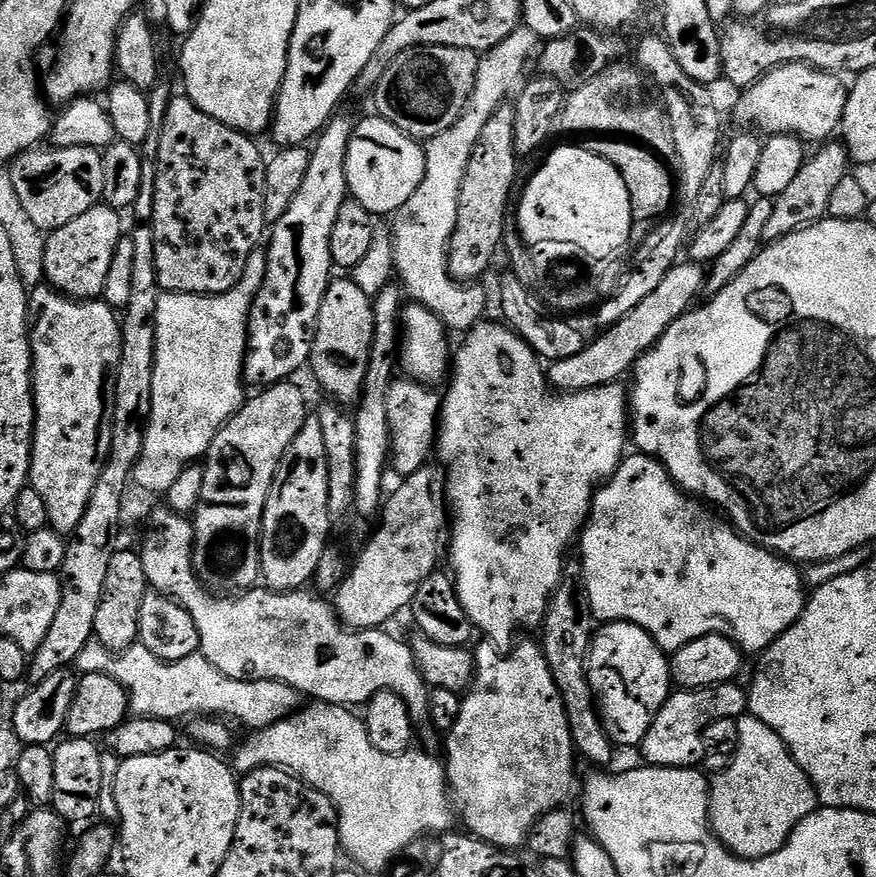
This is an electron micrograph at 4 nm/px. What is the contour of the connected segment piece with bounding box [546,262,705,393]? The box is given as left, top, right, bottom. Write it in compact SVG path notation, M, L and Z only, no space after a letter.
M677 262L670 274L662 278L662 283L639 306L634 306L626 318L607 325L601 331L604 333L593 344L592 341L585 343L584 348L570 358L551 361L546 368L549 385L559 393L581 392L623 381L623 376L635 369L637 362L660 341L662 334L666 334L666 330L670 330L670 326L685 316L701 299L699 296L704 288L704 272L701 265Z

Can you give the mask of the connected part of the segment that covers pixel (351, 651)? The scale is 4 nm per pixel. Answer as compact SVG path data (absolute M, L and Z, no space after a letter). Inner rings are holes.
M161 506L153 514L148 533L144 536L144 545L139 545L138 551L142 558L142 570L146 570L149 589L177 600L182 607L190 610L190 618L194 618L194 626L198 626L199 655L218 666L222 674L239 680L277 680L290 685L301 697L337 706L356 706L352 704L359 702L360 692L393 692L402 698L402 702L406 702L413 721L427 721L430 689L416 669L411 643L404 641L403 644L388 630L353 630L344 627L335 607L329 601L327 604L319 600L324 599L319 595L311 596L308 590L273 592L267 587L257 586L239 593L235 598L209 592L192 570L192 520L187 516L179 516L167 506Z

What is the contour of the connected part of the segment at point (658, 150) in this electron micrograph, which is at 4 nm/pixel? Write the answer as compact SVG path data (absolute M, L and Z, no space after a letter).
M613 62L594 78L583 81L573 92L567 93L564 109L560 115L559 127L568 132L585 128L588 134L619 134L631 138L652 149L661 160L676 160L676 151L672 145L669 125L652 112L647 112L642 105L636 104L635 96L640 92L641 73L631 63Z

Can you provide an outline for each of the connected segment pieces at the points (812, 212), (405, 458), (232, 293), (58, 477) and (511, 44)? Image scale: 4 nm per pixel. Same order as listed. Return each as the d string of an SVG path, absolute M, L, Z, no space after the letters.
M828 142L817 148L820 149L813 156L811 153L805 159L802 170L798 170L796 177L790 181L790 186L786 186L786 190L782 190L782 194L778 194L771 201L772 209L764 220L765 241L781 240L790 233L797 232L800 228L809 228L828 216L832 191L837 188L838 182L842 182L844 176L849 175L850 161L843 143Z
M411 378L393 383L386 398L387 422L392 434L392 470L403 478L425 467L427 458L431 457L440 419L441 393L429 385L419 383Z
M256 249L247 259L246 270L243 271L242 278L239 279L230 290L216 296L191 296L190 294L178 294L177 292L163 293L156 307L156 353L154 354L154 394L152 395L152 413L148 419L148 429L144 435L144 445L142 452L136 462L136 468L132 472L132 480L144 492L160 492L166 494L170 486L174 486L174 481L178 479L178 474L189 464L195 464L201 458L207 457L208 447L214 442L214 438L220 433L224 423L231 416L236 415L237 408L246 399L246 385L244 382L244 354L248 349L248 318L249 311L256 298L262 282L265 280L265 262L267 253L263 249Z
M39 286L31 289L30 300L40 311L40 317L35 317L30 328L30 343L32 345L32 399L36 402L36 425L32 431L32 467L30 469L30 486L38 490L38 495L42 497L42 502L46 502L46 514L49 525L54 531L61 534L71 534L76 531L77 524L82 520L82 514L86 512L86 506L90 502L90 494L98 482L100 472L104 468L104 461L108 459L110 450L110 426L112 425L112 414L110 405L112 402L112 391L116 381L116 371L118 370L118 358L120 357L120 347L122 338L120 337L121 317L117 309L105 304L103 299L95 300L74 300L48 286Z
M521 26L514 30L514 34L510 34L510 38L506 38L506 42L498 42L498 46L494 46L490 51L480 56L478 78L474 78L474 94L470 94L470 102L466 102L458 122L454 122L454 126L450 126L450 130L438 134L423 145L426 170L422 182L418 186L418 190L414 190L414 194L410 194L410 202L406 202L406 206L399 208L390 220L394 272L398 280L400 276L401 282L399 281L399 283L406 293L407 299L426 306L443 322L445 329L451 330L453 333L455 333L454 331L460 332L459 334L467 333L469 328L473 328L475 324L481 323L485 319L484 311L488 308L487 294L482 289L476 288L480 286L461 284L460 281L453 278L448 269L448 243L458 222L458 198L462 190L462 178L466 174L470 154L478 142L478 134L482 134L482 126L486 126L486 122L490 122L494 110L509 103L510 98L515 97L525 87L524 67L527 66L528 59L532 55L533 59L541 51L541 48L540 36L534 34L534 30Z

